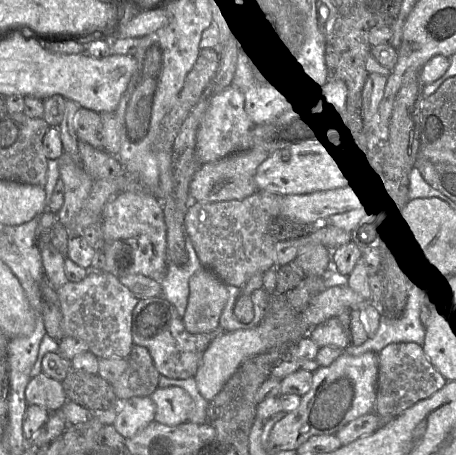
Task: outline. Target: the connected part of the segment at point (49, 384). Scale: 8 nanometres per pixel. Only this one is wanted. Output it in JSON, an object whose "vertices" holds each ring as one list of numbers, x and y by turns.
{"vertices":[[43,372,31,378,25,396,28,405,41,406,49,412,60,410,68,401,62,383]]}

